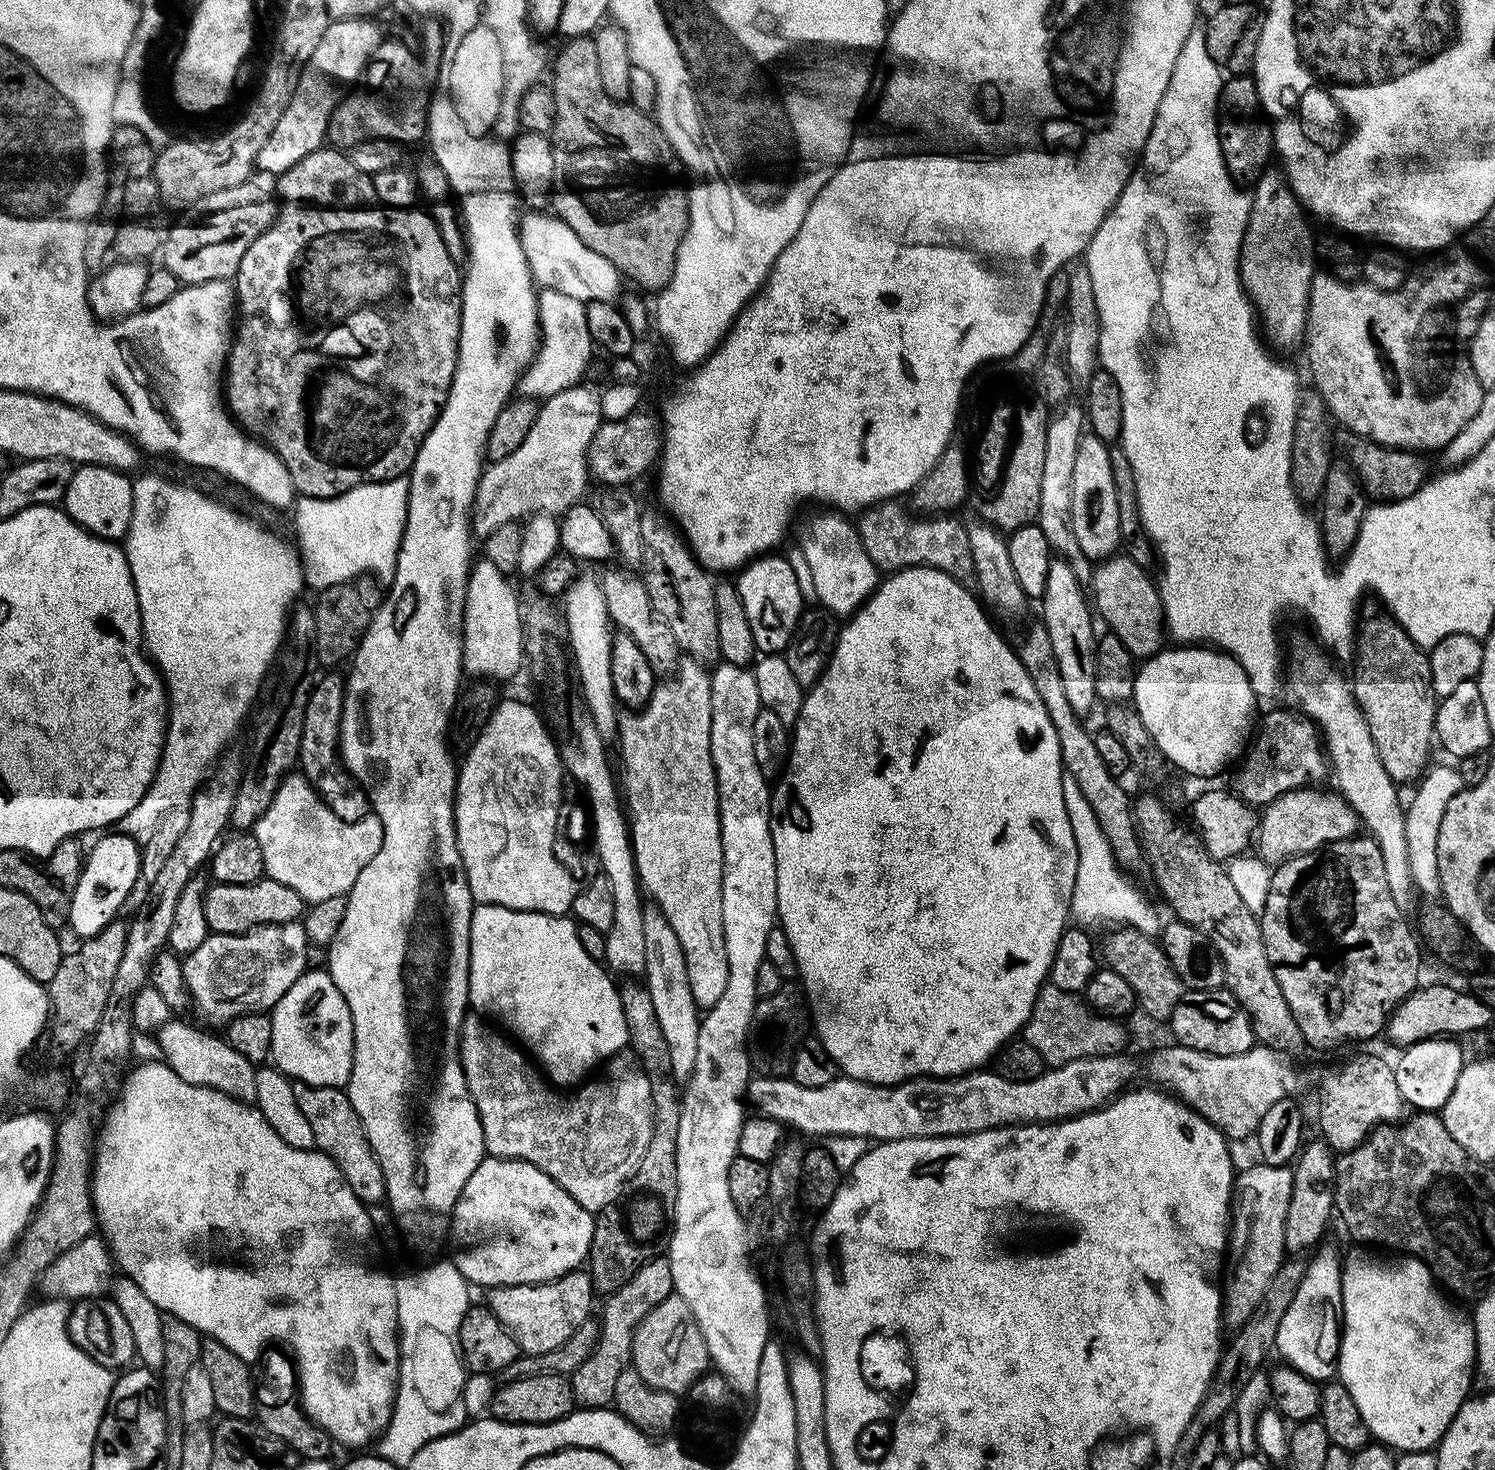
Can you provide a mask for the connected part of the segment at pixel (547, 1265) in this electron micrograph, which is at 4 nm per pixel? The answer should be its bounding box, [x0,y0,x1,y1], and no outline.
[450,1156,593,1290]

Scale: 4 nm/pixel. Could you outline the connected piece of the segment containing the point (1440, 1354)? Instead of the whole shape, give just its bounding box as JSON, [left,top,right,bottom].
[1339,1250,1477,1454]

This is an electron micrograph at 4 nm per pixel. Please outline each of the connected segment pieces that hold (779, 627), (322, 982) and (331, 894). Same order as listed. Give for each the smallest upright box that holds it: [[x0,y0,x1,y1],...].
[[734,554,805,654],[271,971,354,1088],[258,778,385,904]]

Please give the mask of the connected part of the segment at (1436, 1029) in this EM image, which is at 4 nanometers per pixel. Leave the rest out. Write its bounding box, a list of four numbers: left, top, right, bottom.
[1386,984,1474,1046]

